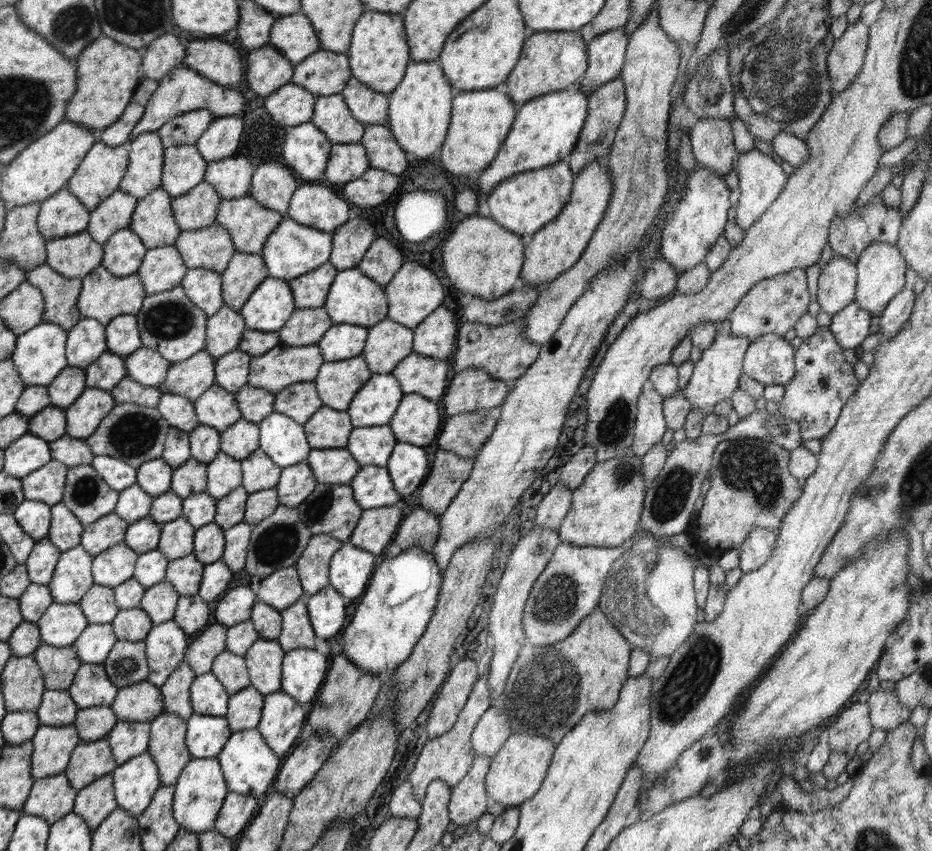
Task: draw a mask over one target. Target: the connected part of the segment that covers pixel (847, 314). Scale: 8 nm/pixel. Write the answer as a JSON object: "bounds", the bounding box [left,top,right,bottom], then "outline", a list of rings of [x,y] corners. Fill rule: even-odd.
{"bounds":[829,302,872,349],"outline":[[[856,302],[846,305],[839,313],[832,316],[829,329],[834,335],[834,340],[844,349],[860,349],[860,345],[870,334],[872,315],[860,308]]]}

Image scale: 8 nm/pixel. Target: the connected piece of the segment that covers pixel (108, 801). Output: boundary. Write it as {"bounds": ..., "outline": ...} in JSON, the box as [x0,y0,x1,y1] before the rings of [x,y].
{"bounds":[72,773,117,831],"outline":[[[109,773],[77,791],[72,813],[79,814],[92,831],[117,807],[113,782]]]}

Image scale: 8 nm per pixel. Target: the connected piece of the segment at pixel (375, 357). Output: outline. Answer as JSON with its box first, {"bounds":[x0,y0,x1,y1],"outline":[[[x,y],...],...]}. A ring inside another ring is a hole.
{"bounds":[361,318,413,374],"outline":[[[386,318],[367,330],[361,356],[372,373],[388,374],[413,350],[413,329]]]}

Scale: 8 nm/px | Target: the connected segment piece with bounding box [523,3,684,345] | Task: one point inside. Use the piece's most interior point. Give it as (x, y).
(637, 161)

